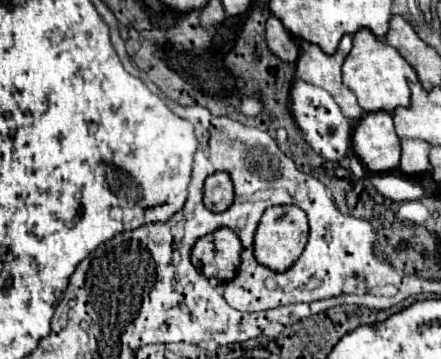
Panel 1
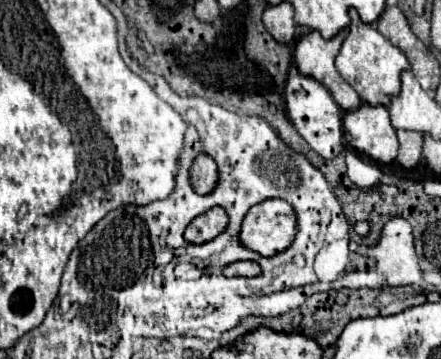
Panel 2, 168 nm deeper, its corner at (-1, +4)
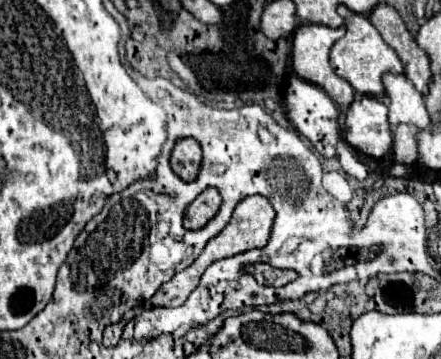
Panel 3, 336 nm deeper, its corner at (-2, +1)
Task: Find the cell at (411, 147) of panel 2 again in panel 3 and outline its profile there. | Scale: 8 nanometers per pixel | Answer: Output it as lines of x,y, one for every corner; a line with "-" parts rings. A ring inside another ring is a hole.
395,125
393,127
393,157
397,163
411,165
417,161
417,141
415,125

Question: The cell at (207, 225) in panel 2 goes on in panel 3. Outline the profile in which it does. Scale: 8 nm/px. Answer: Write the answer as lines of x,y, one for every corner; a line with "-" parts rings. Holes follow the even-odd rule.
209,187
205,189
187,209
185,209
185,217
183,217
183,227
185,229
201,229
219,209
221,205
221,197
217,193
217,189

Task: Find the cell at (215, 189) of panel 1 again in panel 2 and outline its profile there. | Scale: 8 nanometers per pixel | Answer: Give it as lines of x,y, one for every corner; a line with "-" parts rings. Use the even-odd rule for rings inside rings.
200,154
192,166
192,188
198,194
208,194
216,188
216,182
218,182
216,162
210,156

